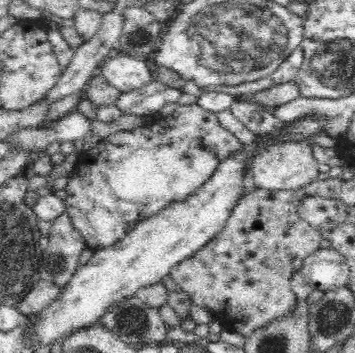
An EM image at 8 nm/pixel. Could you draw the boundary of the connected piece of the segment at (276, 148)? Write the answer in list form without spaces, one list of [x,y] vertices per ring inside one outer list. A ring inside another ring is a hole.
[[[258,133],[255,137],[255,146],[258,152],[255,152],[254,158],[249,164],[249,184],[255,189],[298,189],[306,188],[308,184],[318,179],[319,164],[312,154],[312,142],[309,140],[290,140],[289,137],[273,137],[270,133]]]

